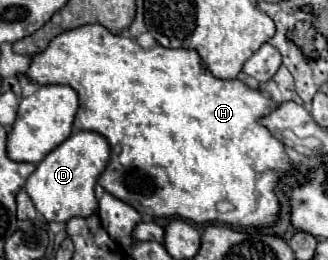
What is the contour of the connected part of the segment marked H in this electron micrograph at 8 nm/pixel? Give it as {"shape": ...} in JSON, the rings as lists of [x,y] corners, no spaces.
{"shape":[[[84,25],[72,31],[66,31],[58,37],[54,37],[48,45],[46,51],[42,51],[40,55],[34,55],[30,69],[26,71],[30,81],[36,81],[40,85],[50,85],[50,83],[60,83],[60,85],[70,85],[72,89],[76,89],[78,97],[80,97],[80,109],[76,113],[76,121],[74,125],[78,129],[88,129],[88,131],[96,131],[100,135],[104,135],[112,147],[112,157],[110,163],[106,167],[106,171],[100,175],[98,183],[112,193],[114,197],[118,197],[120,201],[128,203],[130,207],[134,207],[140,215],[148,215],[148,217],[166,217],[166,219],[186,219],[186,221],[194,221],[194,223],[226,223],[232,227],[272,227],[278,223],[280,219],[280,201],[274,193],[276,185],[280,183],[282,175],[292,175],[294,173],[294,165],[286,153],[284,143],[280,143],[276,137],[270,135],[270,131],[258,123],[258,119],[266,117],[270,111],[276,109],[276,103],[264,95],[258,89],[250,89],[244,81],[240,79],[218,79],[214,77],[206,67],[202,69],[202,59],[194,49],[166,49],[162,45],[144,49],[138,45],[136,39],[126,39],[122,35],[112,35],[106,27],[102,25]]]}

